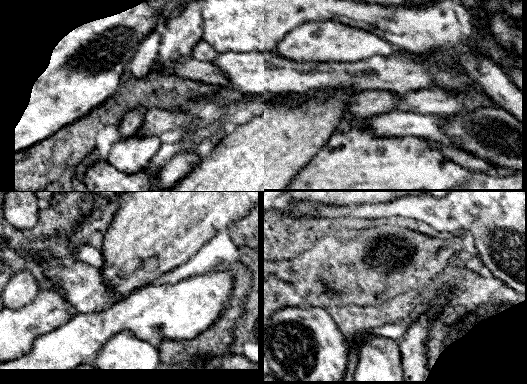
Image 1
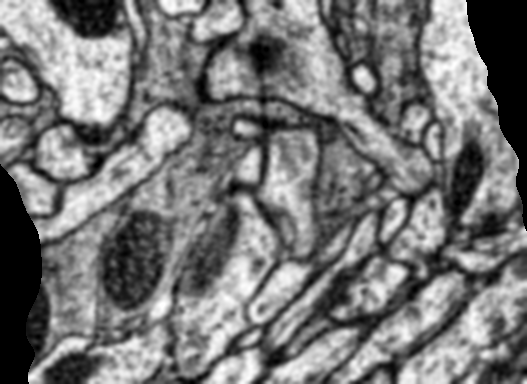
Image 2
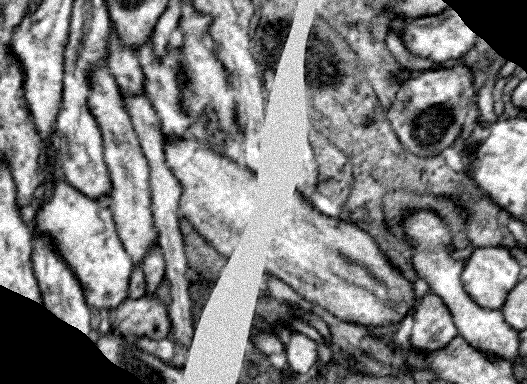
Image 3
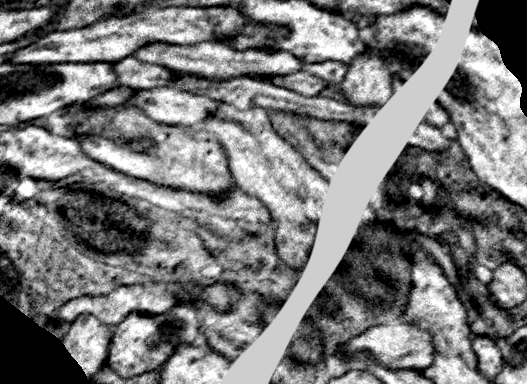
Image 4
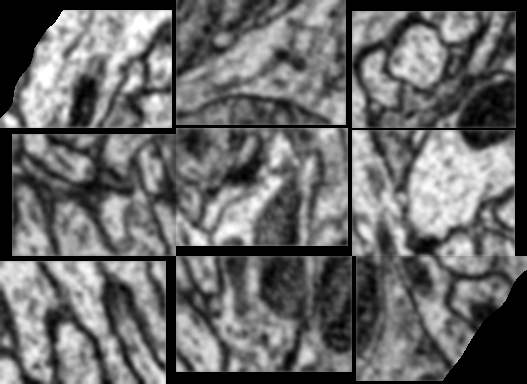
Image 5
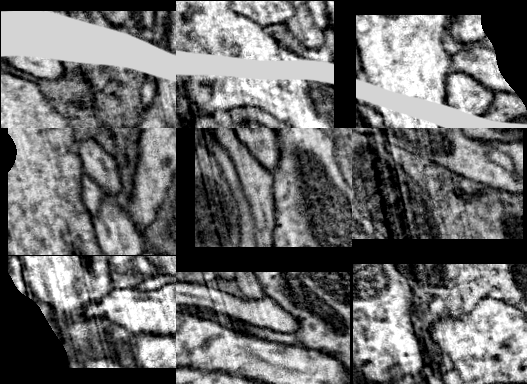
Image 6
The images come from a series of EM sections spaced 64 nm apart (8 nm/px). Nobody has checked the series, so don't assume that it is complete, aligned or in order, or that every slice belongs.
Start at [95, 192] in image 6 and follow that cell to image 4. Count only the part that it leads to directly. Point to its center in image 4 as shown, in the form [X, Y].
[434, 113]

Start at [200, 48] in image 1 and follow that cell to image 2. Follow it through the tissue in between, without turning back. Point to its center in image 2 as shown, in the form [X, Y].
[394, 216]

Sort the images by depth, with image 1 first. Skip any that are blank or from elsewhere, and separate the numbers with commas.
1, 3, 4, 2, 5, 6

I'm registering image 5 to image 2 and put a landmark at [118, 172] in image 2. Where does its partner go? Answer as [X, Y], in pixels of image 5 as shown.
[389, 243]

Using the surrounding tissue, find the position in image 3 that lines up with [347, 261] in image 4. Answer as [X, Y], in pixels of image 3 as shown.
[347, 266]

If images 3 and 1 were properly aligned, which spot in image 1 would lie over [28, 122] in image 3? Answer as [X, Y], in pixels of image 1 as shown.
[371, 1]

